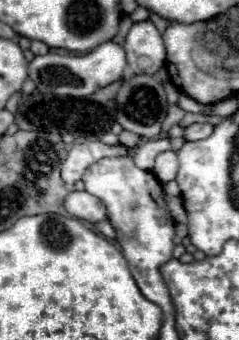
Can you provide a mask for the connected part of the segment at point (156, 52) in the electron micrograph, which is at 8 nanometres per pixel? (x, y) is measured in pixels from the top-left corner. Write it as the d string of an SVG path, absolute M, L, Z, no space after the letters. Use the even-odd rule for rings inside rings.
M148 20L136 22L124 42L128 66L134 74L154 76L166 62L166 50L160 32Z

